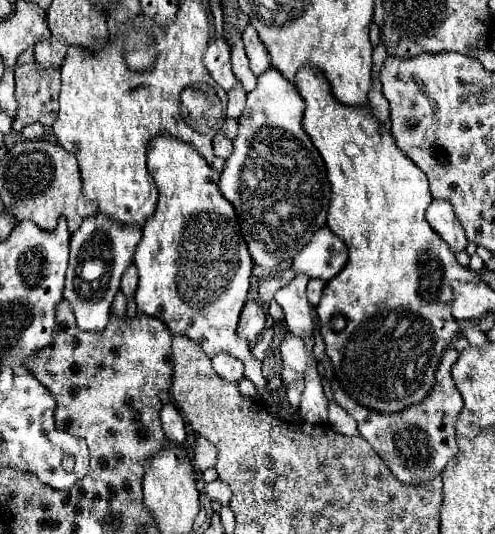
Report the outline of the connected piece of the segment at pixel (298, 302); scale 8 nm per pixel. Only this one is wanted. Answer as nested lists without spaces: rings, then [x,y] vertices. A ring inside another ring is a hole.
[[[296,273],[292,283],[284,285],[274,295],[276,303],[282,307],[286,315],[284,321],[288,325],[288,331],[292,331],[298,337],[302,337],[304,333],[314,333],[318,327],[314,311],[306,299],[306,285],[308,285],[308,277]]]

